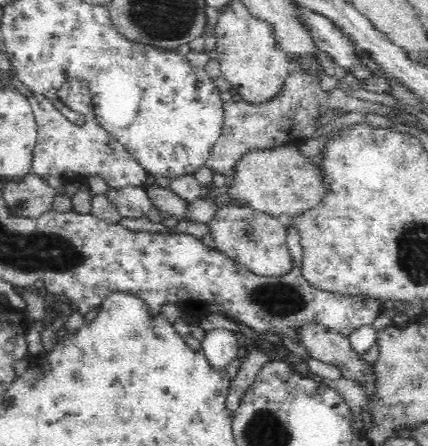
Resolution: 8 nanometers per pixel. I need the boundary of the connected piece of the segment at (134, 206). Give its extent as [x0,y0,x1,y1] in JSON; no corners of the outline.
[106,186,152,218]

